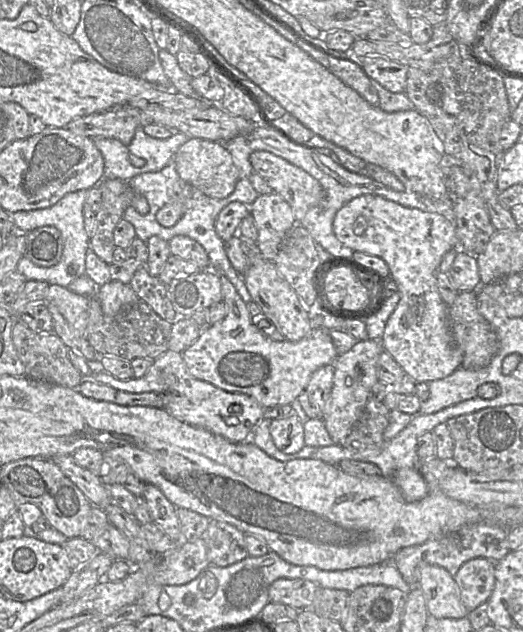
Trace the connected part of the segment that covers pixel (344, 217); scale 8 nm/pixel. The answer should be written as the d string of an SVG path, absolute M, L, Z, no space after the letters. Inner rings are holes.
M377 195L356 197L340 208L334 216L332 229L336 238L354 252L363 252L383 259L390 270L389 277L398 286L400 301L390 315L381 337L383 350L390 354L416 383L430 383L447 377L462 363L462 352L453 344L449 323L448 306L436 287L436 273L443 256L457 247L454 220L439 212L425 212L404 207Z

